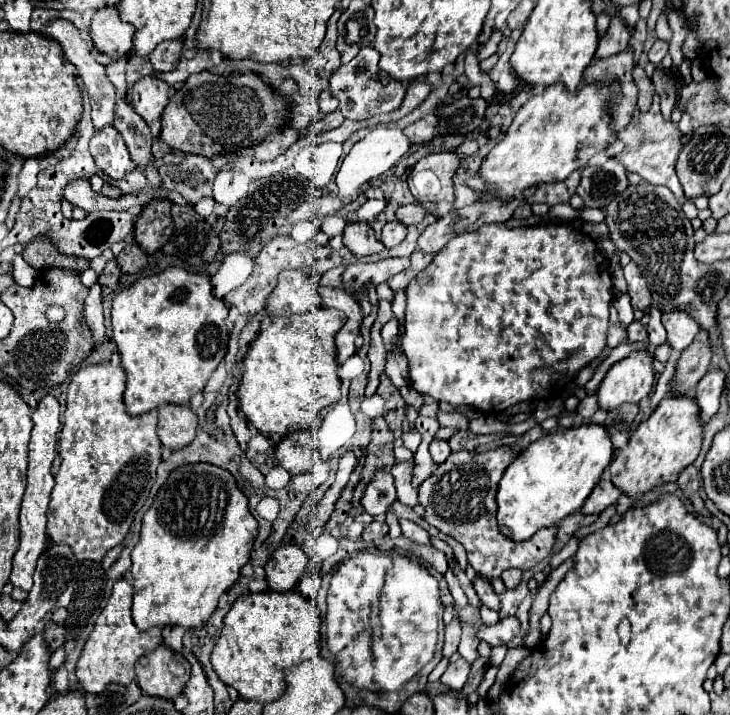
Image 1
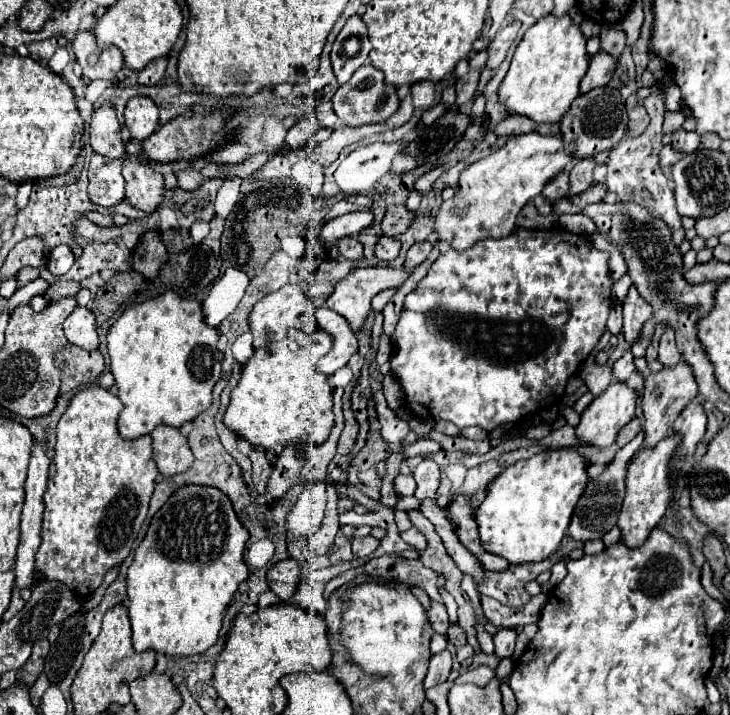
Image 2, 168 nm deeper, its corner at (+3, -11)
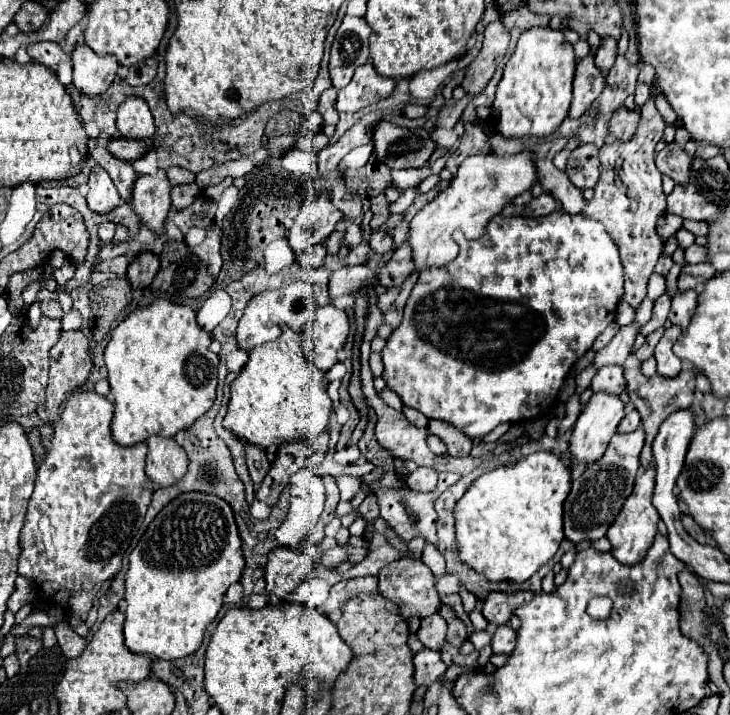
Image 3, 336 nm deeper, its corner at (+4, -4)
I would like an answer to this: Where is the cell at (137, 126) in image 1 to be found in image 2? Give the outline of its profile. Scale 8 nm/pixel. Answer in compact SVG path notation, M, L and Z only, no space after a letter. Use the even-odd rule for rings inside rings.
M124 156L122 176L126 180L126 198L132 206L154 212L164 198L164 180L140 156Z

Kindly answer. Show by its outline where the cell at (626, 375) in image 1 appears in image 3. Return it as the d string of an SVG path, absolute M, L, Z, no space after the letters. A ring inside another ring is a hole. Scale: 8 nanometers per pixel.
M595 393L571 429L571 439L569 439L571 465L589 465L589 463L599 461L611 437L615 435L617 425L623 419L623 415L625 415L625 403L619 397L609 395L609 393Z

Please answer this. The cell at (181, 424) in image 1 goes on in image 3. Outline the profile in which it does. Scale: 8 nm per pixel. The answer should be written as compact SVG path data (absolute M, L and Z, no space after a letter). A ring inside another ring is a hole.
M149 437L147 439L147 477L159 487L175 485L187 473L187 455L175 443L175 439L167 437Z

